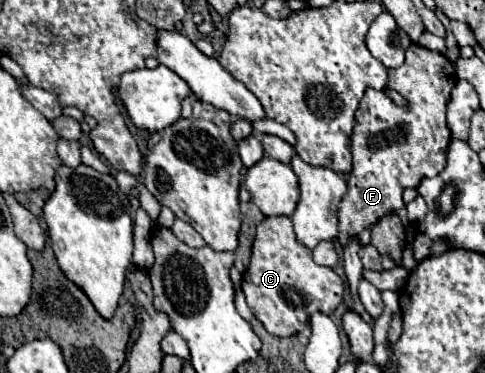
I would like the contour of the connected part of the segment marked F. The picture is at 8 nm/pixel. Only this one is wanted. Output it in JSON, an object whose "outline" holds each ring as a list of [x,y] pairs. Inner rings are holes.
{"outline":[[[412,43],[404,65],[388,69],[386,87],[368,89],[364,93],[356,111],[356,125],[352,133],[354,163],[348,175],[348,193],[338,205],[338,241],[342,247],[384,215],[402,209],[404,189],[416,189],[424,177],[434,177],[444,169],[448,143],[452,139],[446,123],[446,111],[454,85],[454,65],[444,55]],[[388,89],[398,91],[408,101],[408,107],[398,107],[388,97]]]}

